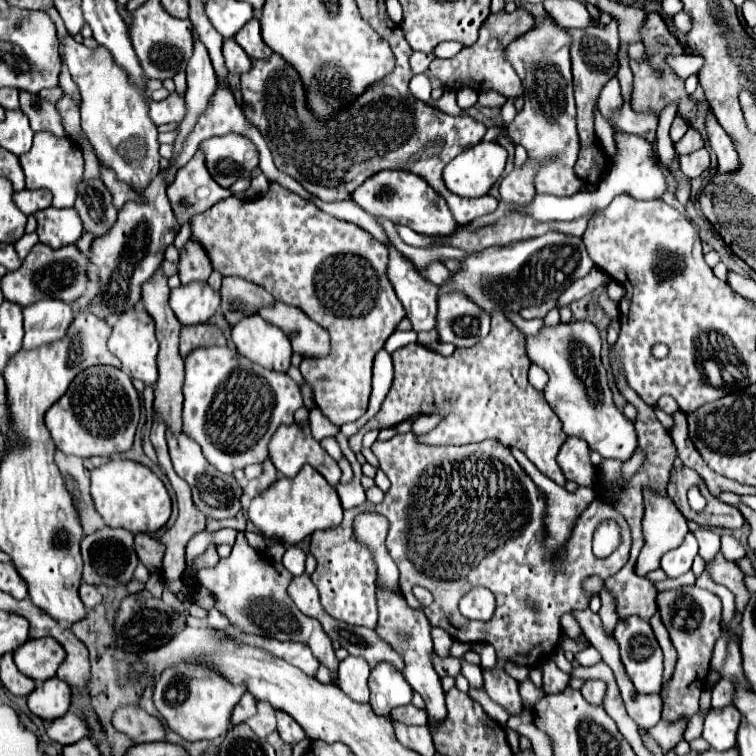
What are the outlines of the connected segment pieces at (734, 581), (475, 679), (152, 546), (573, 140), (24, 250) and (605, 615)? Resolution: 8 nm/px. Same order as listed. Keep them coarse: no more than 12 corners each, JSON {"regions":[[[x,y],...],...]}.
{"regions":[[[718,552],[706,562],[708,576],[736,596],[742,614],[750,592],[744,574]],[[464,656],[462,674],[470,686],[482,686],[482,670],[480,666],[470,664]],[[136,534],[134,550],[148,570],[158,570],[162,544],[148,534]],[[552,16],[506,46],[524,108],[506,128],[530,158],[560,160],[538,194],[584,184],[572,94],[572,36]],[[36,232],[24,234],[14,248],[20,260],[28,256],[36,242]],[[602,588],[600,614],[604,630],[608,634],[614,632],[618,622],[614,600],[608,596],[608,590]]]}

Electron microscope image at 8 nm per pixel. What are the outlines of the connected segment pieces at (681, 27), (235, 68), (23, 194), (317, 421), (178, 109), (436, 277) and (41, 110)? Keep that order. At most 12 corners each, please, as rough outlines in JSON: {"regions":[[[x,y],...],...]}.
{"regions":[[[686,12],[674,16],[674,26],[684,34],[692,28],[692,16]],[[234,38],[224,40],[228,72],[248,72],[252,66]],[[44,188],[14,192],[14,202],[26,216],[52,204]],[[318,408],[310,410],[312,436],[336,438],[340,428]],[[172,92],[150,102],[150,120],[160,126],[180,122],[184,98]],[[430,264],[424,272],[432,284],[448,280],[444,264]],[[20,92],[20,108],[34,132],[66,138],[56,106],[38,94]]]}

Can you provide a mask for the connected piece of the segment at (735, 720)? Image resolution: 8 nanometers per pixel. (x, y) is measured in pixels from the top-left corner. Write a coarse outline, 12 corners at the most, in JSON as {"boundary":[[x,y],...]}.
{"boundary":[[736,706],[710,710],[702,738],[718,752],[736,746],[742,714]]}

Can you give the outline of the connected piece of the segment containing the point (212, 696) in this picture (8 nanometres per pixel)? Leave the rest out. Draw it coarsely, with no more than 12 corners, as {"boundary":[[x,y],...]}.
{"boundary":[[200,664],[154,684],[154,706],[184,740],[224,736],[244,688]]}

